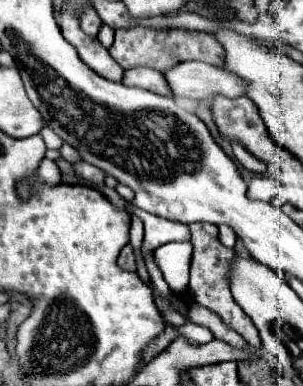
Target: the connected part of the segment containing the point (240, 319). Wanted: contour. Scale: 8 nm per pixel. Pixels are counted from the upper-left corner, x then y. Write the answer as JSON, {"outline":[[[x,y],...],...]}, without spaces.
{"outline":[[[191,223],[189,229],[191,229],[191,245],[193,245],[189,291],[193,295],[193,301],[207,307],[213,313],[217,313],[221,317],[221,321],[229,329],[237,331],[249,345],[259,347],[261,339],[259,339],[259,333],[257,333],[253,321],[233,301],[231,291],[229,291],[229,259],[233,259],[233,249],[227,249],[225,245],[221,245],[221,241],[217,237],[217,227],[211,223]]]}

